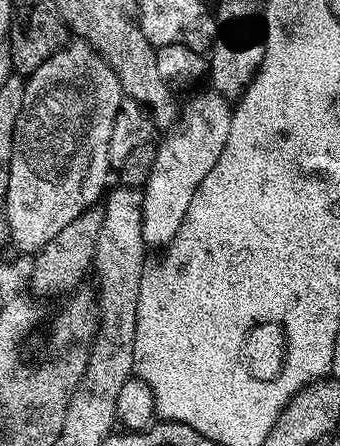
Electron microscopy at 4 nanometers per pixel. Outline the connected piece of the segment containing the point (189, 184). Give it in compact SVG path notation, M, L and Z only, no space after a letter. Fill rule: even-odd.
M206 91L197 93L187 105L180 107L177 123L164 135L168 136L163 141L158 141L153 170L141 189L141 230L147 246L165 246L175 237L197 186L201 186L205 174L213 170L217 158L221 158L221 150L225 150L233 108L220 92Z

